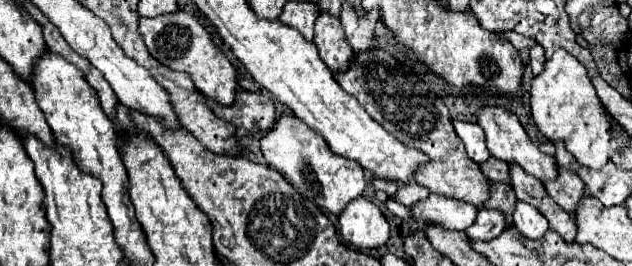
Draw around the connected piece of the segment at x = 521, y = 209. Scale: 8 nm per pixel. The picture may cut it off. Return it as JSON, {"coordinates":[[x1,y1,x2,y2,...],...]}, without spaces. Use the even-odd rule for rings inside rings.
{"coordinates":[[517,200,513,210,513,226,525,236,525,238,541,238,549,230,545,216,531,204]]}

